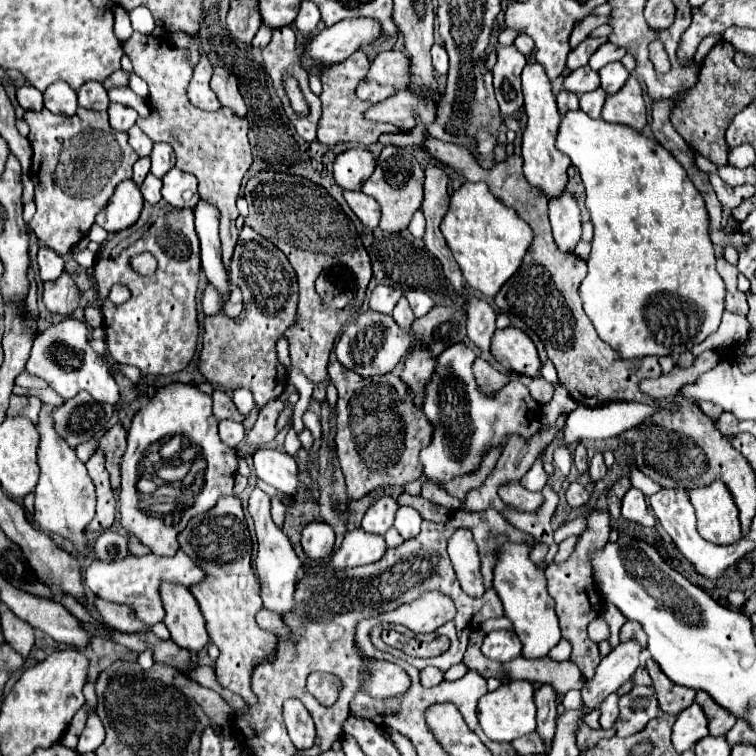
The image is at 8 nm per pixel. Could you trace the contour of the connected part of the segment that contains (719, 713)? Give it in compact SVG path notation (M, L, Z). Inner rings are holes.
M698 691L696 693L696 703L704 709L706 717L708 717L708 729L710 729L710 735L712 737L720 737L720 735L726 735L732 727L734 727L734 717L724 709L720 709L720 705L716 705L714 701L710 701L710 697L706 697L706 693Z

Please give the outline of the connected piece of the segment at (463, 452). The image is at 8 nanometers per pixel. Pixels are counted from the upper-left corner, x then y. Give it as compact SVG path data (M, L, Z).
M464 343L448 347L436 359L432 379L424 389L422 411L426 413L434 429L434 437L430 445L422 449L420 463L424 467L424 475L436 483L444 483L454 477L474 473L480 467L484 455L496 447L504 447L510 435L532 439L540 433L540 403L530 397L526 385L514 379L508 385L504 385L498 393L486 395L474 383L474 359L474 351Z

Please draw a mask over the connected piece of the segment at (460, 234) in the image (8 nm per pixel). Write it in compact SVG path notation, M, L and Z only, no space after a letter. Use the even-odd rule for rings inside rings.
M466 181L460 189L452 193L450 209L440 225L442 235L462 269L466 283L480 291L482 295L494 297L500 287L514 275L520 267L524 253L532 243L532 229L522 221L514 209L498 201L486 183Z

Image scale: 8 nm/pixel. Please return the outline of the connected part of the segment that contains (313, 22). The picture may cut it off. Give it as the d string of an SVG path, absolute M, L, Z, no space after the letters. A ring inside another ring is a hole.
M302 1L300 13L296 17L296 29L302 33L302 47L306 47L306 43L310 41L310 33L316 29L318 21L320 21L320 9L316 7L316 3L312 1Z

